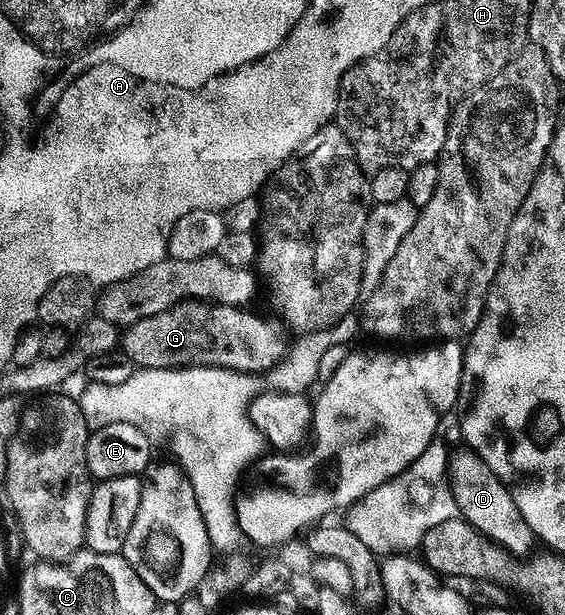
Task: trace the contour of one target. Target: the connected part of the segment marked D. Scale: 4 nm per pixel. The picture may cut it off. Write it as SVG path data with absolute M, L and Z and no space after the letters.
M462 446L450 453L450 489L458 507L458 516L467 520L477 532L483 532L511 557L526 558L535 551L536 537L528 522L524 522L510 488L503 480L496 478L488 462L484 462L477 452L471 452L469 447Z

